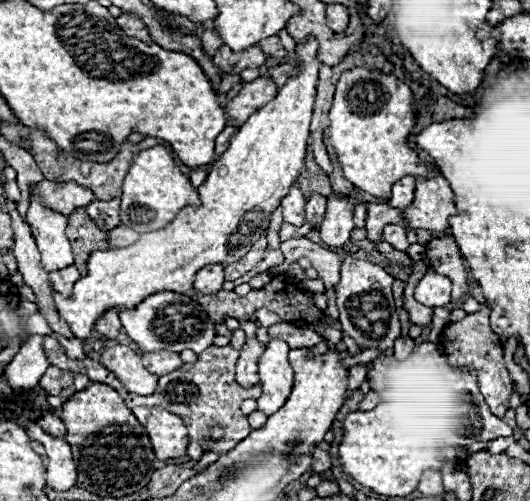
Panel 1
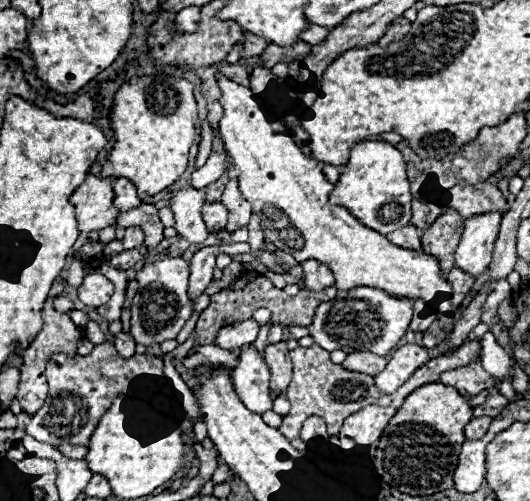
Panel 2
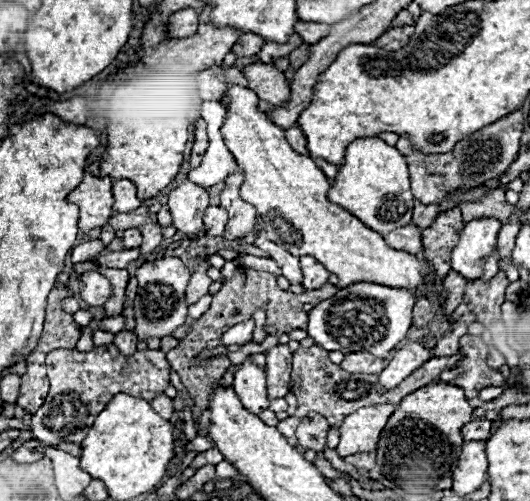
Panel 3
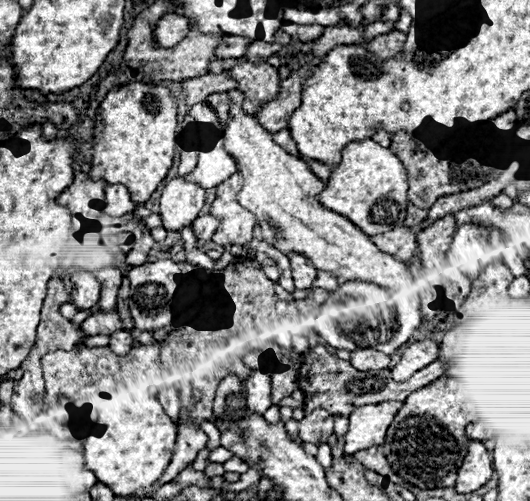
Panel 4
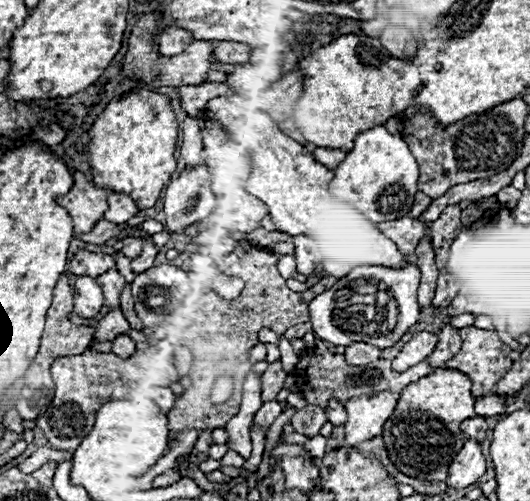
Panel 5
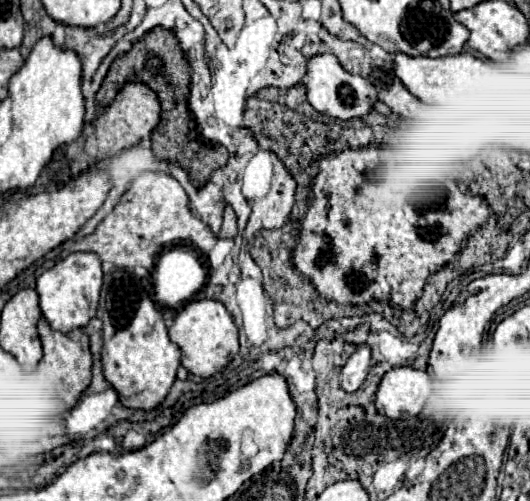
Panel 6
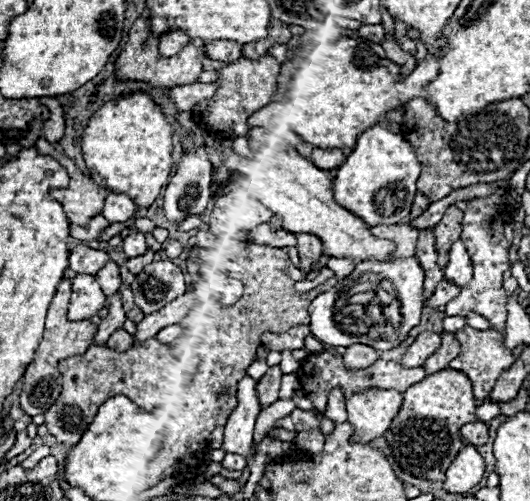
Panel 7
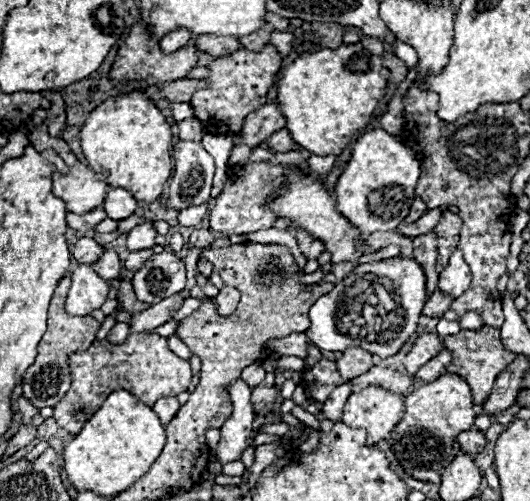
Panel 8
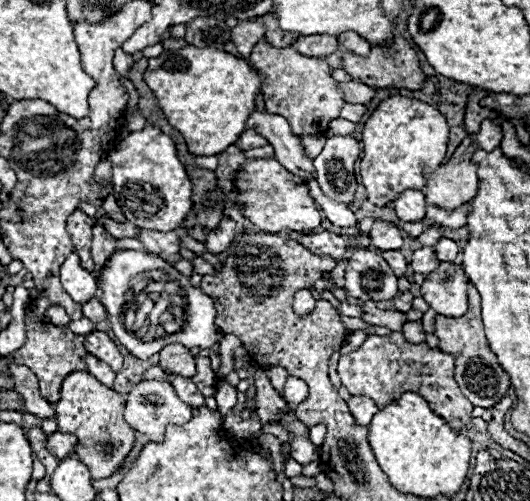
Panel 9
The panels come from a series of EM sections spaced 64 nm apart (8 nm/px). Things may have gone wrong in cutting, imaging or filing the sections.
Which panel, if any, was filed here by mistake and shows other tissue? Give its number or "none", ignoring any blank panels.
6

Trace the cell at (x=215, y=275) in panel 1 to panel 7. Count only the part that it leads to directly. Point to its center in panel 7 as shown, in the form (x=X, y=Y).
(x=309, y=249)

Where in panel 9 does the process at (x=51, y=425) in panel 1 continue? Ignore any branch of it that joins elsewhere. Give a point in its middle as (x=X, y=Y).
(x=59, y=444)

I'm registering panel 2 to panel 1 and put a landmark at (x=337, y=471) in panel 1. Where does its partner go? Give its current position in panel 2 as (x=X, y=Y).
(x=192, y=471)

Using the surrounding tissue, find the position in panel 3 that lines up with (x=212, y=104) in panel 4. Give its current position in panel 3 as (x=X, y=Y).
(x=219, y=101)

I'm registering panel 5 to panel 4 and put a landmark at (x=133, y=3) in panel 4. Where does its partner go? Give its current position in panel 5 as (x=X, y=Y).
(x=138, y=8)

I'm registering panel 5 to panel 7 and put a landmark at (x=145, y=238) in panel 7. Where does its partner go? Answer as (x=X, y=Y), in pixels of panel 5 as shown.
(x=145, y=240)

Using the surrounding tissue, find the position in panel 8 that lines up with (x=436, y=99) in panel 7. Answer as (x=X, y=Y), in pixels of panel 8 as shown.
(x=434, y=105)

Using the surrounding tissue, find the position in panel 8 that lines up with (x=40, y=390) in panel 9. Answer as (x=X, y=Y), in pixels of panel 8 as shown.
(x=489, y=390)

